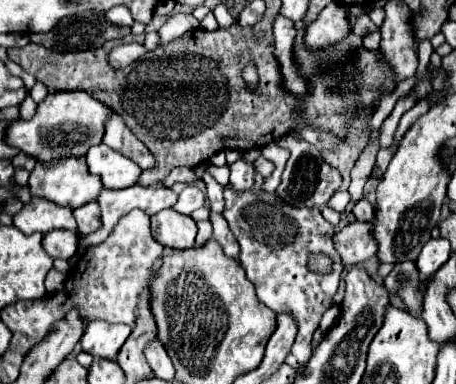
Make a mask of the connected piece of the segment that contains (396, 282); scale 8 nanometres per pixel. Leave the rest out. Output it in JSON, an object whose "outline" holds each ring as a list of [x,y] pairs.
{"outline":[[[413,261],[397,263],[391,273],[383,279],[385,289],[391,295],[397,295],[407,305],[409,313],[415,317],[423,315],[423,293],[421,293],[421,275]]]}

